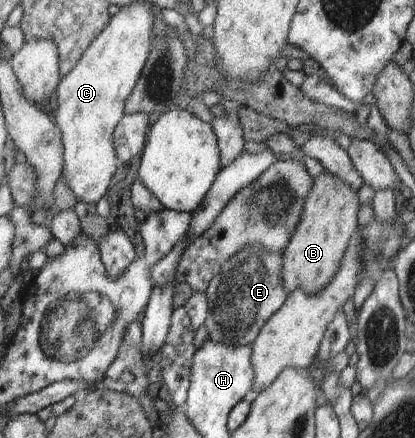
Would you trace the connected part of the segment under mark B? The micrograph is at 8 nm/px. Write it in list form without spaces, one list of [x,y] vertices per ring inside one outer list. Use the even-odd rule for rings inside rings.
[[[324,171],[314,178],[311,192],[303,202],[299,224],[283,251],[282,280],[287,293],[301,288],[303,292],[315,294],[331,282],[335,272],[339,272],[343,252],[357,230],[360,207],[357,193],[333,172]]]

